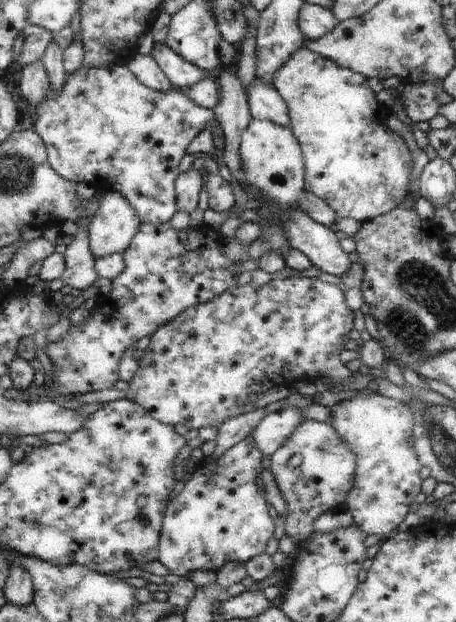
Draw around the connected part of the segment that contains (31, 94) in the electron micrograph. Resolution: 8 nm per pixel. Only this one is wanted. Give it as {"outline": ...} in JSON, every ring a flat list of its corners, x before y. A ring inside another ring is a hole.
{"outline":[[42,59,22,69,20,89,29,104,37,107,44,103,52,83]]}

